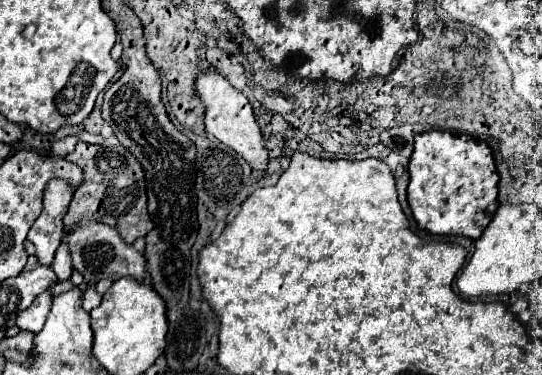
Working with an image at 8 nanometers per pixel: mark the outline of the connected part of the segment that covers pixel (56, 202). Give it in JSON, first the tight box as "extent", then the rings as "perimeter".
{"extent":[29,179,75,265],"perimeter":[[[51,179],[43,193],[43,213],[37,217],[29,231],[29,241],[37,247],[37,259],[43,265],[51,265],[55,251],[63,237],[63,217],[69,209],[75,189],[67,179]]]}

